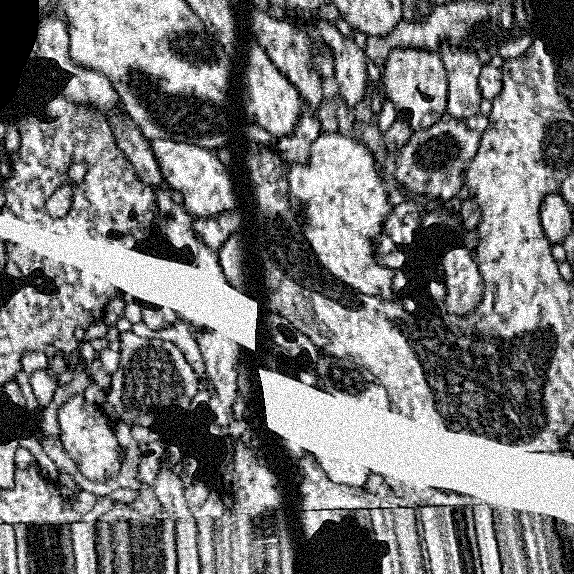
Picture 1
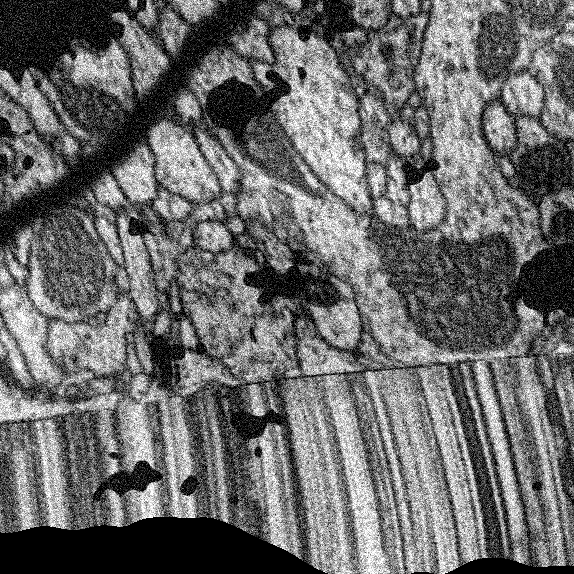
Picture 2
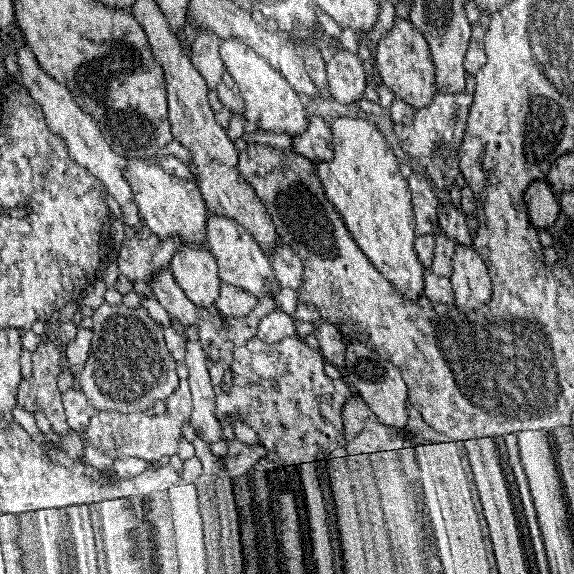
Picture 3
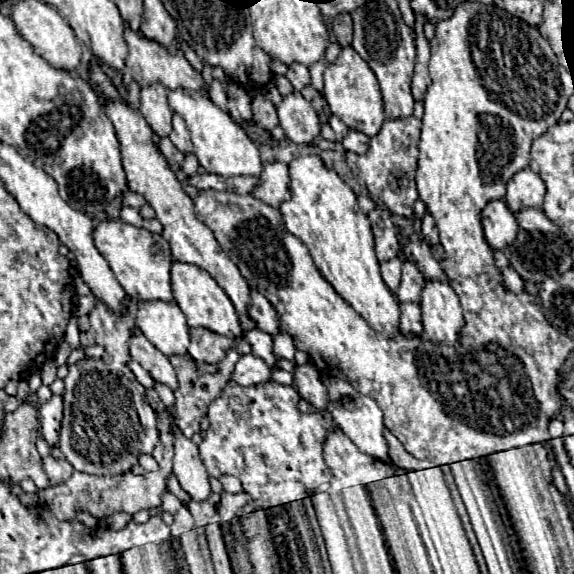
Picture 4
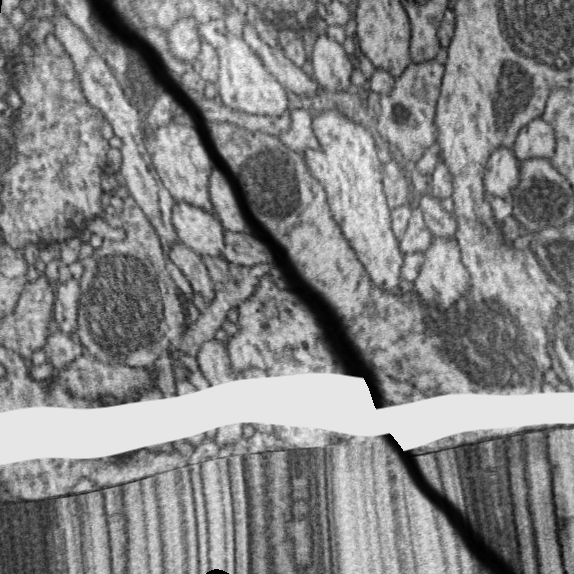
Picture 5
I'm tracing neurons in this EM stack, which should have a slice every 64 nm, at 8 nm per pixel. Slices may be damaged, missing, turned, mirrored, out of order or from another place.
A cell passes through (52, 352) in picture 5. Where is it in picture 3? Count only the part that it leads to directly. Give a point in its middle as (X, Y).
(78, 410)

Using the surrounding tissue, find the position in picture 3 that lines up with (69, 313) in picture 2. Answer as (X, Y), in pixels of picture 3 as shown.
(123, 401)

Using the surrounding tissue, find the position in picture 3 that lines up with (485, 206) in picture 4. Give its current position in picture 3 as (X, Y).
(526, 187)

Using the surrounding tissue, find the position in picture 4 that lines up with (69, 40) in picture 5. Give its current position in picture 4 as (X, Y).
(5, 159)

